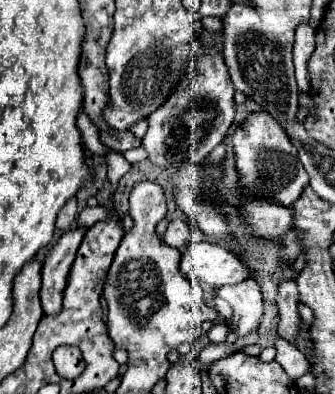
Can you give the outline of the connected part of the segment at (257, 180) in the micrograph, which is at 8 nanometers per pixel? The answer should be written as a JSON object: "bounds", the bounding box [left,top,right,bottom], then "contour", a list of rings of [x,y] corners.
{"bounds":[233,110,309,206],"contour":[[[263,110],[249,114],[243,126],[235,130],[233,146],[235,146],[239,180],[245,192],[251,194],[253,190],[255,196],[273,198],[283,206],[291,206],[309,184],[309,176],[305,174],[301,160],[297,158],[297,148],[289,142],[289,136],[281,130],[275,118],[269,118],[269,114],[265,114]]]}

